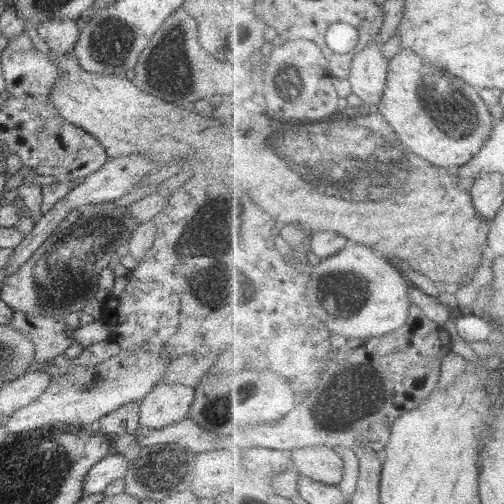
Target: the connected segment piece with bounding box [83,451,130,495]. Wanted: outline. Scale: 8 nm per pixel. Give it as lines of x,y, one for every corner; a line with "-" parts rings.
113,451
100,462
91,466
83,482
83,495
104,492
115,480
125,478
130,459

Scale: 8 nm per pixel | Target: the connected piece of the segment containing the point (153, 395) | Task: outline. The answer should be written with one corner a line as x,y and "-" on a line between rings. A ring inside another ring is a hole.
159,382
140,403
139,426
158,430
187,419
195,388

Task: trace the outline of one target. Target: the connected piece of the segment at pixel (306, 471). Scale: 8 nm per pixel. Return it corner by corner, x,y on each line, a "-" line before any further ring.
308,447
293,451
295,468
303,476
331,485
338,485
344,480
346,466
344,458
336,452
336,448

